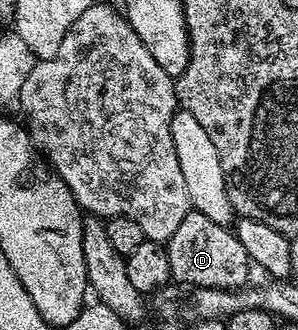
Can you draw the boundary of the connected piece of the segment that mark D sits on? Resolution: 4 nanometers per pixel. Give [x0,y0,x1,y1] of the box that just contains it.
[166,211,250,289]

